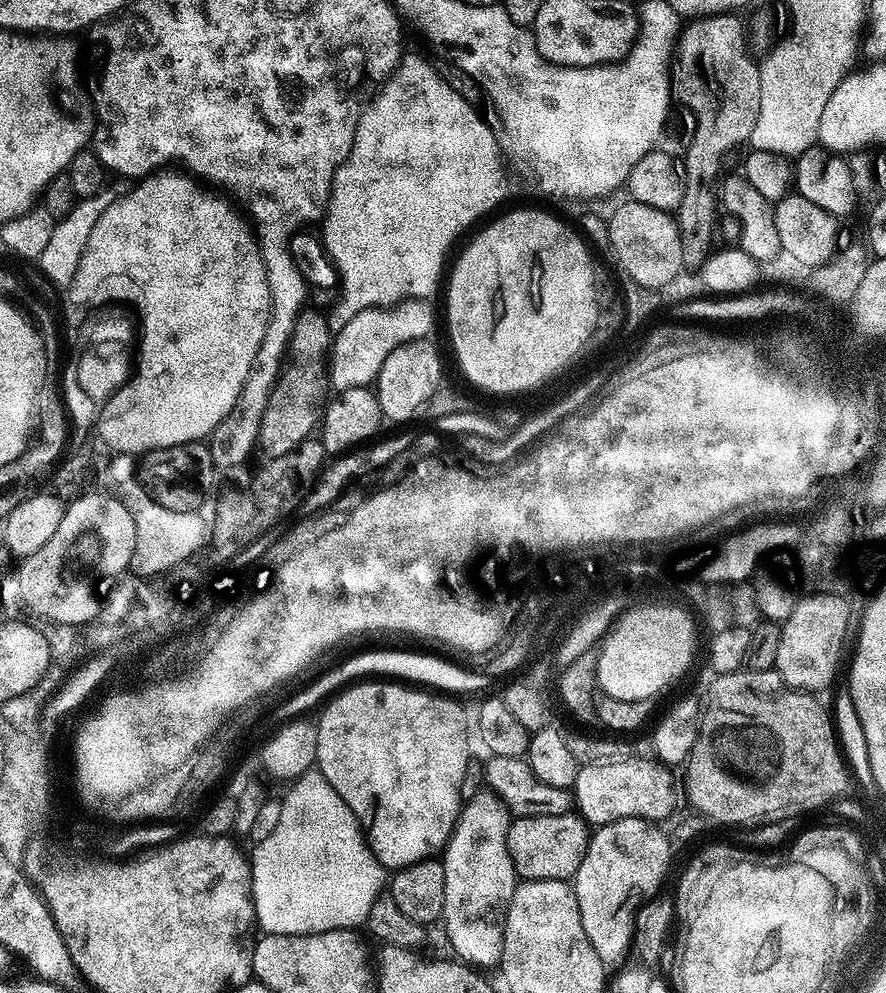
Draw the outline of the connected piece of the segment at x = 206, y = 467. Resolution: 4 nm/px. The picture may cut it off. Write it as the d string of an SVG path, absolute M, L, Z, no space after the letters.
M204 442L175 444L169 448L145 452L141 460L144 461L138 464L139 487L147 492L154 502L166 506L166 510L175 512L197 511L199 504L212 492L212 483L218 475L207 443Z

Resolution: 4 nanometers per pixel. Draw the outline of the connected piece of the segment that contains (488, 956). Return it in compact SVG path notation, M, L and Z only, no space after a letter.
M481 790L461 807L460 816L456 820L456 831L453 832L442 853L446 882L443 915L446 934L449 935L450 946L455 955L469 966L484 969L491 964L492 967L499 965L500 962L504 941L504 916L508 912L508 903L512 901L518 883L514 862L508 849L508 828L512 825L512 821L513 817L502 801L491 790Z

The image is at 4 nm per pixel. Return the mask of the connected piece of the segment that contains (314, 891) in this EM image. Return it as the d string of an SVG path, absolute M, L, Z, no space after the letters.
M309 770L297 776L287 786L288 793L283 794L281 799L281 813L279 815L278 826L265 839L257 843L250 852L250 863L252 865L252 901L256 907L257 925L265 933L273 932L274 934L294 934L295 936L305 936L307 932L325 932L326 930L342 929L359 929L368 919L370 906L374 904L377 896L381 895L383 886L386 884L386 870L378 862L378 858L372 853L368 846L365 833L362 831L362 825L357 820L356 815L342 802L342 794L326 782L326 778L319 770Z

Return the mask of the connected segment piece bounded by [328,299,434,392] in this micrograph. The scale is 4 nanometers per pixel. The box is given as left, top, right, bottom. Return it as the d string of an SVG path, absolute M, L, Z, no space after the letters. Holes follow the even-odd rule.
M406 299L391 306L377 306L359 311L339 329L332 340L328 362L329 383L338 392L356 388L356 376L374 379L382 363L400 345L429 337L434 326L434 310L428 300ZM348 376L348 380L344 380Z

